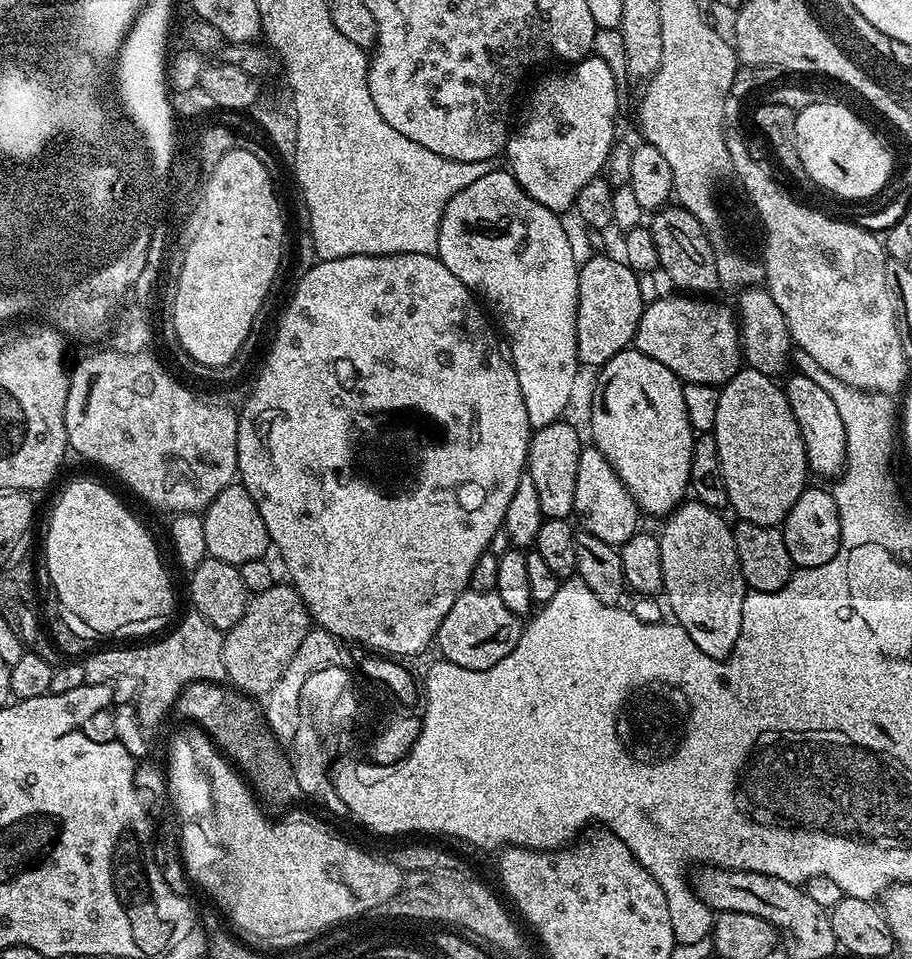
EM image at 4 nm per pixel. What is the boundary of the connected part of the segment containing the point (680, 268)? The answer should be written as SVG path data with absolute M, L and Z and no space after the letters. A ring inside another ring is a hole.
M666 206L653 216L649 228L658 250L659 269L681 291L712 294L719 286L722 274L717 270L716 251L704 227L692 214L679 206Z

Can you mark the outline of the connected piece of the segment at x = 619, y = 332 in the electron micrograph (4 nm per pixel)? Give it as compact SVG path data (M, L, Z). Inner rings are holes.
M593 254L588 261L579 265L578 314L576 315L576 345L581 364L603 366L614 358L614 354L624 351L635 341L638 322L646 307L644 292L640 289L641 277L633 272L623 259Z

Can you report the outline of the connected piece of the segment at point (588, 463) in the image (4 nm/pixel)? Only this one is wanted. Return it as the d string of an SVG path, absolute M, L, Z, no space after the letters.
M586 446L581 449L578 471L576 473L577 481L574 486L574 506L573 513L575 519L578 518L579 527L594 537L599 538L608 545L614 545L617 548L626 543L638 530L638 518L640 511L633 502L632 495L625 488L625 484L618 478L617 472L612 468L612 464L605 458L595 446Z

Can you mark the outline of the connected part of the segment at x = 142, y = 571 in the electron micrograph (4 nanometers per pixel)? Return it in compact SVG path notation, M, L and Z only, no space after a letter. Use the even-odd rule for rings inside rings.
M72 480L57 498L48 520L48 533L44 536L44 564L48 567L49 578L56 580L57 594L64 596L63 611L80 612L81 618L88 620L92 628L120 632L135 624L148 624L170 615L176 600L172 580L151 534L106 485L96 480Z

